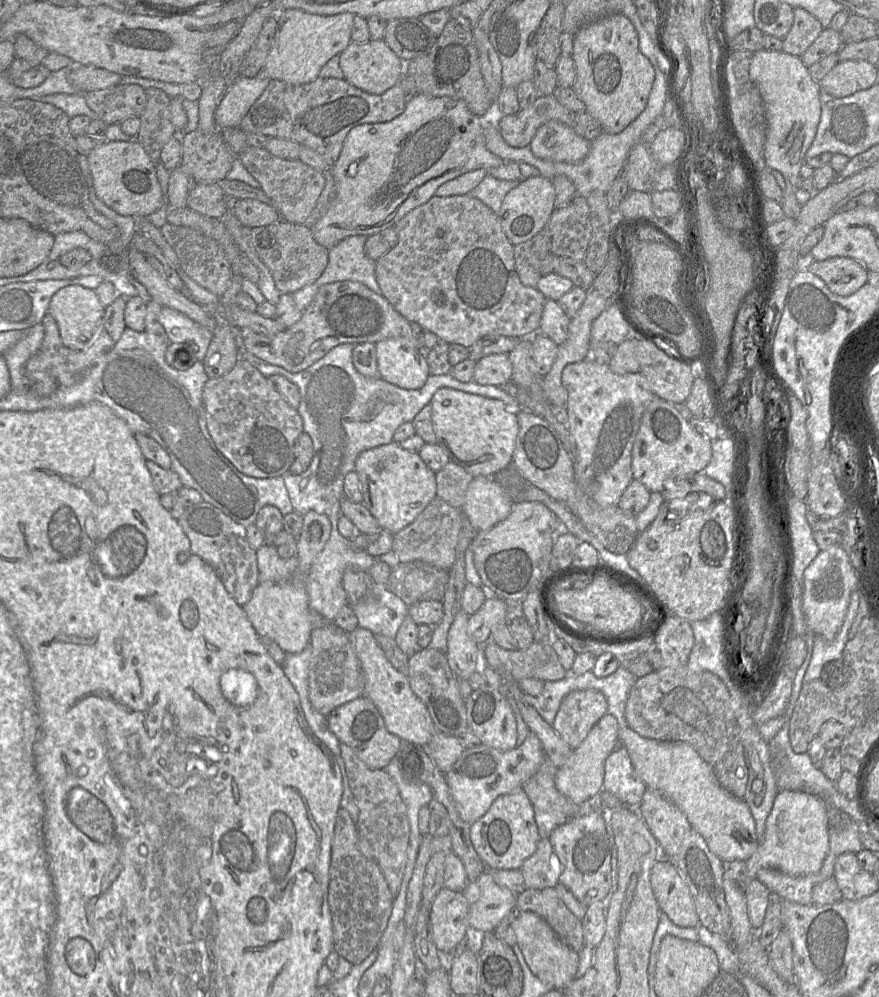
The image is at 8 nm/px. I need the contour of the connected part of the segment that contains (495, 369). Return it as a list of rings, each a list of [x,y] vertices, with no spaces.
[[[508,354],[487,355],[475,364],[473,381],[480,385],[503,386],[511,380],[512,364]]]

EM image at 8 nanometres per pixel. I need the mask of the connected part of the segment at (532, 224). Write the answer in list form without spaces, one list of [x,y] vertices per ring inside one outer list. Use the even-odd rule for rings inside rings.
[[[542,176],[522,179],[506,194],[497,216],[503,232],[514,246],[530,240],[547,225],[555,209],[555,198],[556,192],[551,179]]]

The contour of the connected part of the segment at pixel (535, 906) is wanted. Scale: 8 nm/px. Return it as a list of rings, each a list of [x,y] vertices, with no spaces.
[[[556,888],[525,889],[516,895],[516,911],[539,915],[573,951],[579,953],[585,947],[582,921],[566,906]]]

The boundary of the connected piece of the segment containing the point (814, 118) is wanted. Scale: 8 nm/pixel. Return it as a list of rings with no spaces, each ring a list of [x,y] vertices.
[[[765,49],[754,52],[749,75],[759,89],[765,107],[767,134],[764,144],[766,166],[780,171],[786,188],[780,205],[787,218],[798,216],[802,205],[796,197],[796,180],[805,165],[805,154],[811,146],[821,117],[820,84],[815,81],[801,57],[783,51]]]

